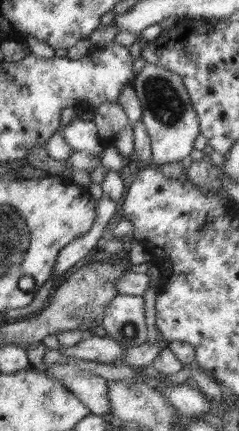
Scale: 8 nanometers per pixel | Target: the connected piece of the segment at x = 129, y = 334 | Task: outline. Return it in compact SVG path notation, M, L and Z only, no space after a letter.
M118 293L106 307L101 323L107 337L119 343L138 346L147 342L142 297Z

